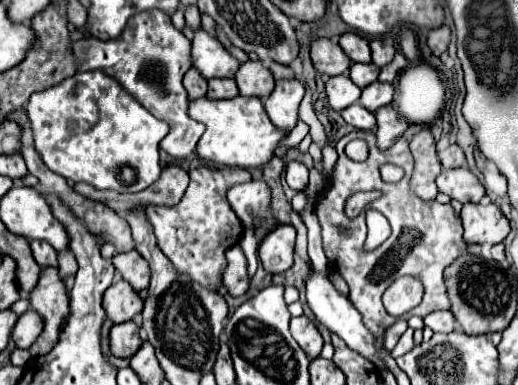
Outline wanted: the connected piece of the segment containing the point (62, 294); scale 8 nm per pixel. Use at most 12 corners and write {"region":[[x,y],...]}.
{"region":[[44,268],[30,304],[44,332],[30,346],[48,354],[58,342],[70,298],[58,268]]}

